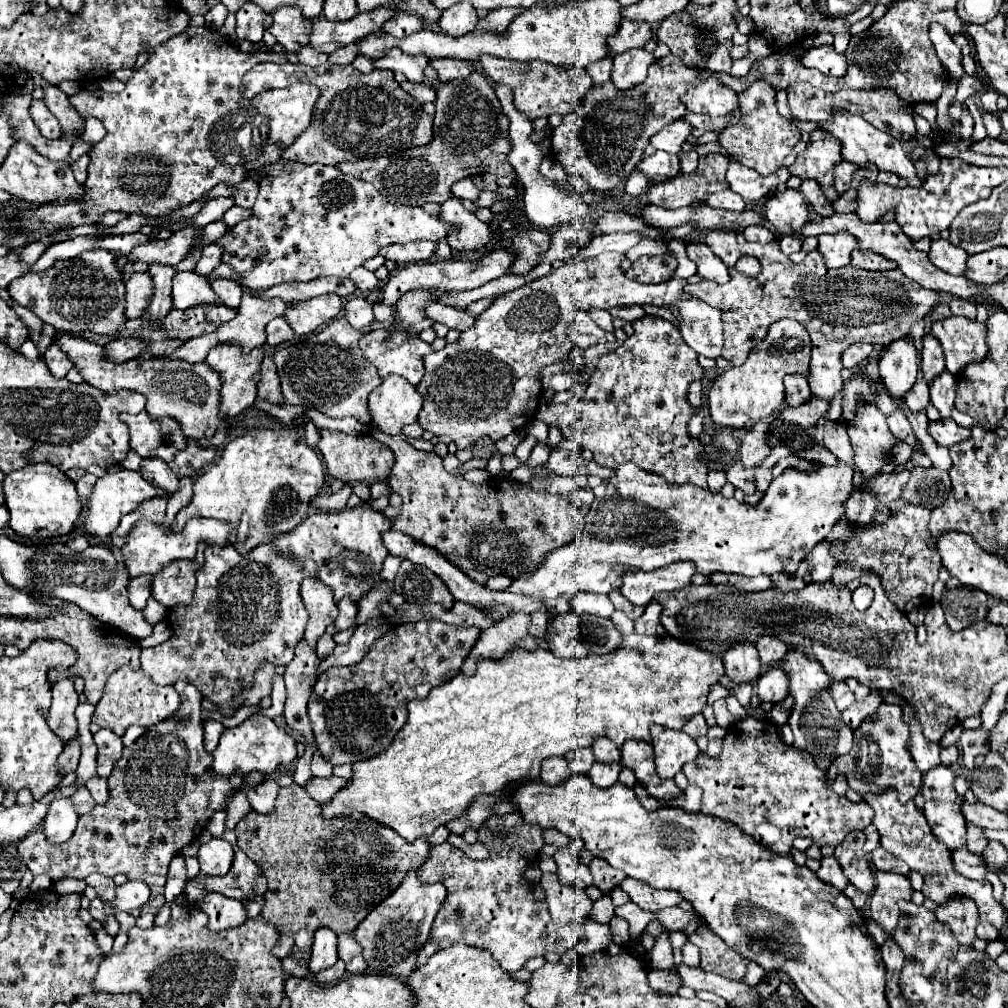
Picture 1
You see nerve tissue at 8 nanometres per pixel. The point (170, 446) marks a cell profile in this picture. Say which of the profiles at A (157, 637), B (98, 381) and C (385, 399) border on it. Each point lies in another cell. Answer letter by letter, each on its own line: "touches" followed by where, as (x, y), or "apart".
A: apart
B: touches (170, 418)
C: apart

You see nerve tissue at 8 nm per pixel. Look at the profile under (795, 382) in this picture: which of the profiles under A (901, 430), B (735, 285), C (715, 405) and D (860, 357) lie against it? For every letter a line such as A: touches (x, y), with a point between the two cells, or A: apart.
A: apart
B: touches (809, 388)
C: touches (784, 385)
D: apart

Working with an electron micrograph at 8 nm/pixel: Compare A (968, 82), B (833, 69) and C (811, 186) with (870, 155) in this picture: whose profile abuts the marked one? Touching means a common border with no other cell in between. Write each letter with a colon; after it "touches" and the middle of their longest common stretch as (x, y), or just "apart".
A: apart
B: apart
C: apart

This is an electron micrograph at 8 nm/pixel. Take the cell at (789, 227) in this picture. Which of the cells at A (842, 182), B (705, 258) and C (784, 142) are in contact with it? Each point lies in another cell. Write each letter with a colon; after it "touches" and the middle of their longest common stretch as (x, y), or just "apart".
A: apart
B: apart
C: apart

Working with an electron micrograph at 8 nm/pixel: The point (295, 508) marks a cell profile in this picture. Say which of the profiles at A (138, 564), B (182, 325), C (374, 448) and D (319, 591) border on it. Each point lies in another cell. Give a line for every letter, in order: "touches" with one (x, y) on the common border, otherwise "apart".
A: touches (202, 517)
B: apart
C: touches (323, 463)
D: apart

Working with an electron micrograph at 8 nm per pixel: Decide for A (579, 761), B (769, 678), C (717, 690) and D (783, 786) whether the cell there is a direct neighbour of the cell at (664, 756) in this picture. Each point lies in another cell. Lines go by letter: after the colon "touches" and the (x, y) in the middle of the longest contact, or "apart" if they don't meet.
A: apart
B: apart
C: apart
D: touches (690, 761)

